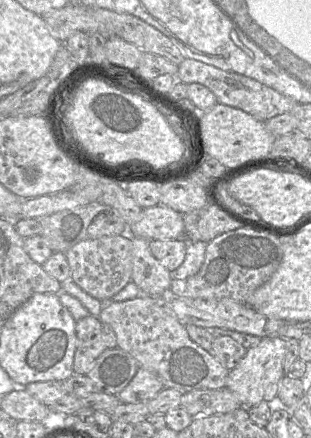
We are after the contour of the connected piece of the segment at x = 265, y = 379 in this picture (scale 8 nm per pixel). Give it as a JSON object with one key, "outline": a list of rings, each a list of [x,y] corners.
{"outline":[[[264,337],[260,343],[247,349],[245,356],[229,371],[226,388],[232,391],[242,407],[253,407],[261,401],[271,401],[277,396],[279,382],[285,375],[283,360],[287,351],[287,340],[279,337]]]}

